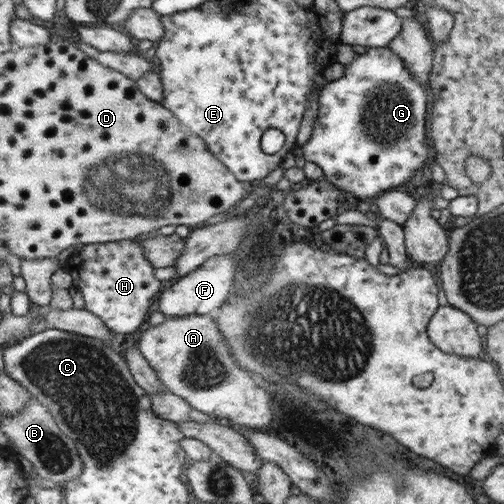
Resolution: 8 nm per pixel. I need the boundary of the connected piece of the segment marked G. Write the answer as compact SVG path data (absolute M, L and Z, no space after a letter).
M386 46L366 47L363 54L355 55L350 63L345 65L342 77L318 88L318 95L319 108L317 118L313 124L312 134L305 144L301 146L303 158L317 164L323 170L326 179L346 192L351 193L355 198L371 201L373 198L379 197L381 192L389 190L389 188L401 187L401 184L405 184L405 182L409 184L409 178L413 178L416 175L415 170L423 168L429 162L429 150L427 150L427 144L425 144L425 104L427 104L425 89L410 73L403 61Z

